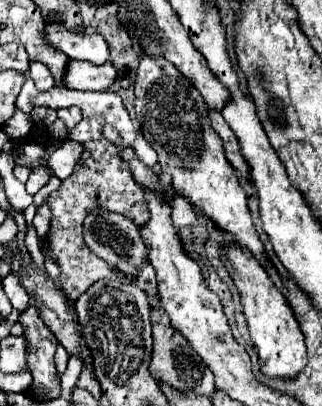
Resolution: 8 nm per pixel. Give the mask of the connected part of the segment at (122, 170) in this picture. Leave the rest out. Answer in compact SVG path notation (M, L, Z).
M87 142L83 144L85 150L83 150L83 164L85 168L81 170L75 170L67 180L61 182L61 188L53 192L53 196L49 196L49 206L51 206L51 212L53 212L53 218L51 218L51 234L49 234L49 244L51 244L51 256L59 262L61 266L61 284L63 284L63 290L67 294L67 298L71 300L77 300L79 294L83 294L95 280L101 280L101 278L113 278L113 280L121 280L121 282L127 282L123 280L115 270L111 270L111 266L107 262L103 262L99 256L95 256L83 242L83 234L81 234L81 224L83 224L83 218L87 214L87 210L95 210L95 208L103 208L103 210L115 210L123 216L129 216L137 226L145 224L149 220L149 210L147 210L147 202L143 198L143 190L141 186L133 180L133 174L127 166L127 162L123 162L123 158L119 156L119 148L111 146L111 142Z

